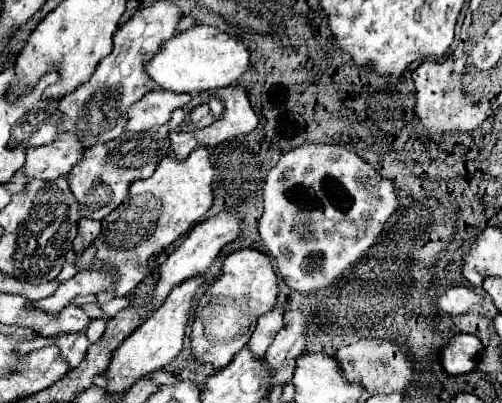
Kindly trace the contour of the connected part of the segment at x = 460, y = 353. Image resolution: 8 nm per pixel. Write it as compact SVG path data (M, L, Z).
M457 335L441 351L441 365L449 375L465 375L477 367L477 353L481 353L481 343L475 335Z

